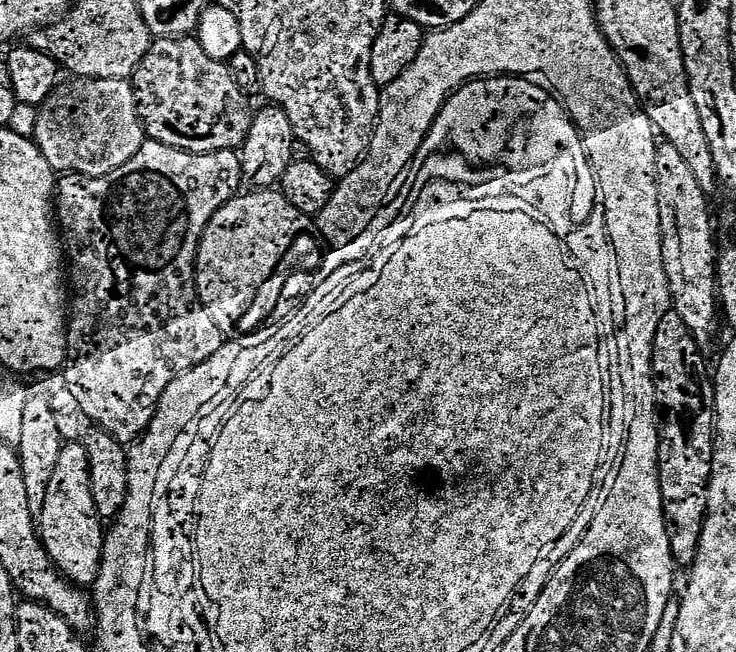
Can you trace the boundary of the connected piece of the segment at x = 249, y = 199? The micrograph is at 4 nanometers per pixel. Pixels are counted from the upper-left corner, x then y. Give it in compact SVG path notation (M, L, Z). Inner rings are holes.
M279 190L237 194L210 218L196 255L196 295L225 337L235 338L249 329L244 321L248 311L285 263L298 235L295 224L305 220Z

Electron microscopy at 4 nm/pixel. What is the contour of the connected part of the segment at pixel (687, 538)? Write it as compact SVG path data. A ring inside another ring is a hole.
M676 311L666 314L658 322L654 338L652 360L653 382L655 384L658 409L660 445L658 446L658 470L660 471L660 489L666 534L670 538L670 550L673 557L692 558L698 554L699 538L702 536L703 520L708 513L708 483L712 473L712 446L716 430L716 411L713 408L713 377L709 369L704 369L704 360L700 357L700 348L696 345L697 337L682 322Z

